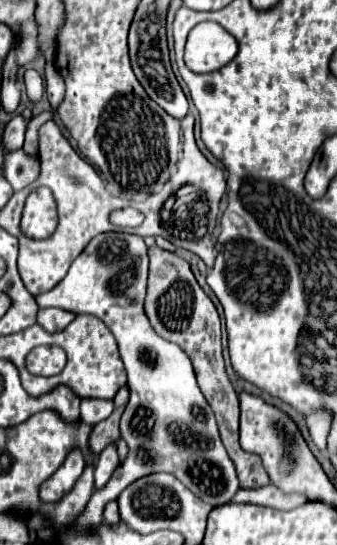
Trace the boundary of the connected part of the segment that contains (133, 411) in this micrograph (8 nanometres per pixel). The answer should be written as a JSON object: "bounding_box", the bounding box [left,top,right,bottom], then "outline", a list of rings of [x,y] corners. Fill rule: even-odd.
{"bounding_box":[37,233,307,521],"outline":[[[101,233],[95,235],[95,239],[91,239],[81,255],[73,261],[61,283],[57,283],[51,291],[37,295],[39,307],[59,307],[65,311],[99,317],[115,335],[119,355],[127,371],[129,403],[121,417],[121,439],[127,441],[129,453],[115,469],[107,485],[95,489],[93,497],[89,499],[89,521],[101,521],[105,503],[117,499],[127,485],[145,475],[161,471],[175,475],[201,501],[213,507],[225,503],[257,503],[275,509],[293,509],[303,505],[307,501],[305,495],[285,493],[271,483],[261,489],[239,489],[233,463],[219,439],[213,411],[195,381],[191,359],[179,345],[161,339],[143,313],[147,265],[149,261],[143,237],[129,233]]]}

